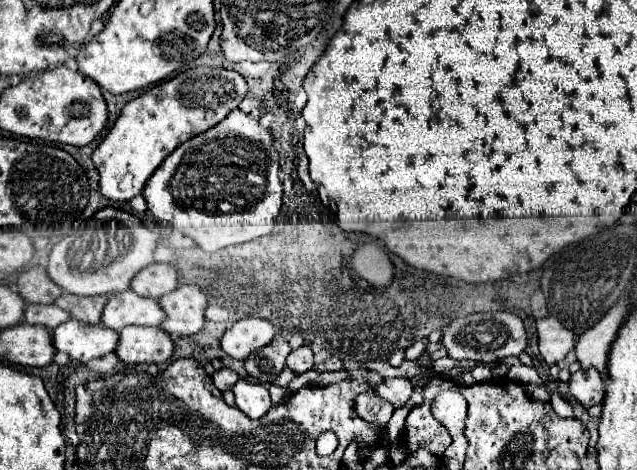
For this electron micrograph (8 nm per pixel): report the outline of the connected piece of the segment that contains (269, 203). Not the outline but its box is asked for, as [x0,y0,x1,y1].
[142,108,282,252]

